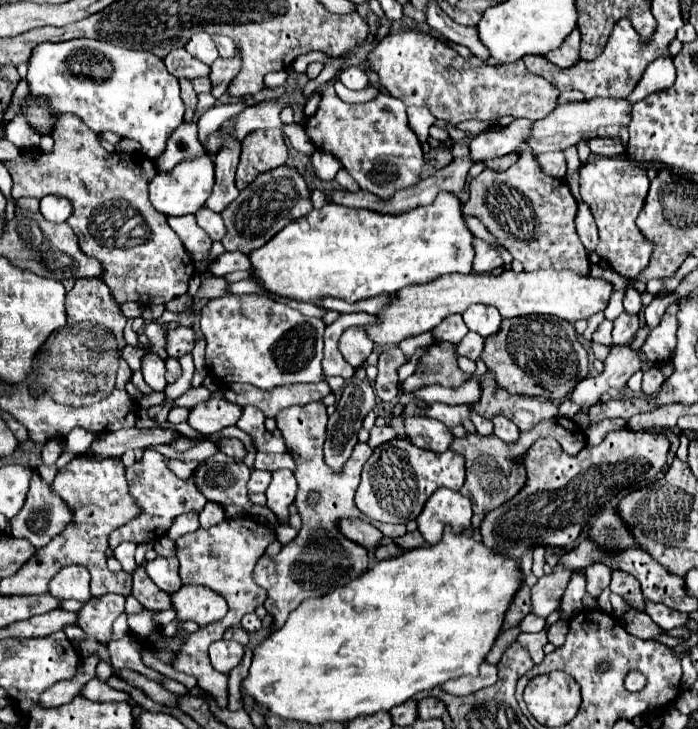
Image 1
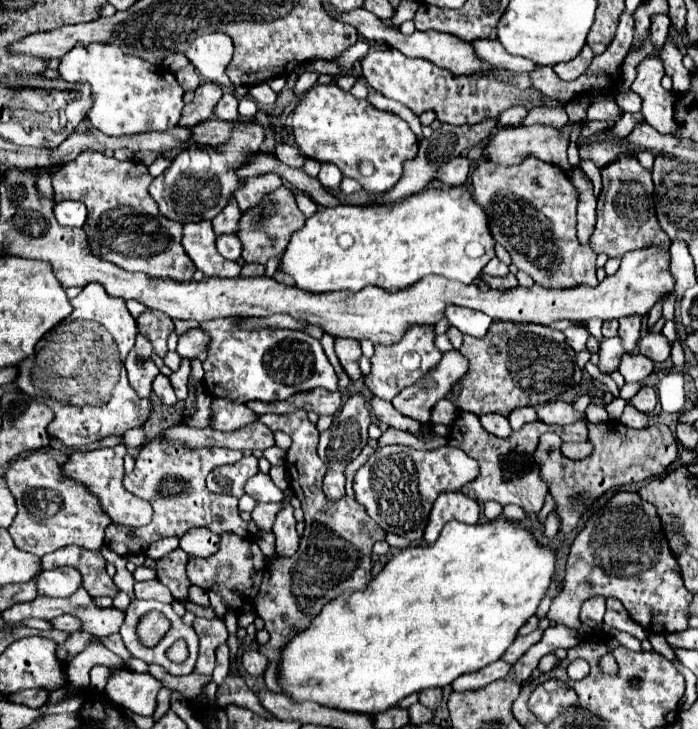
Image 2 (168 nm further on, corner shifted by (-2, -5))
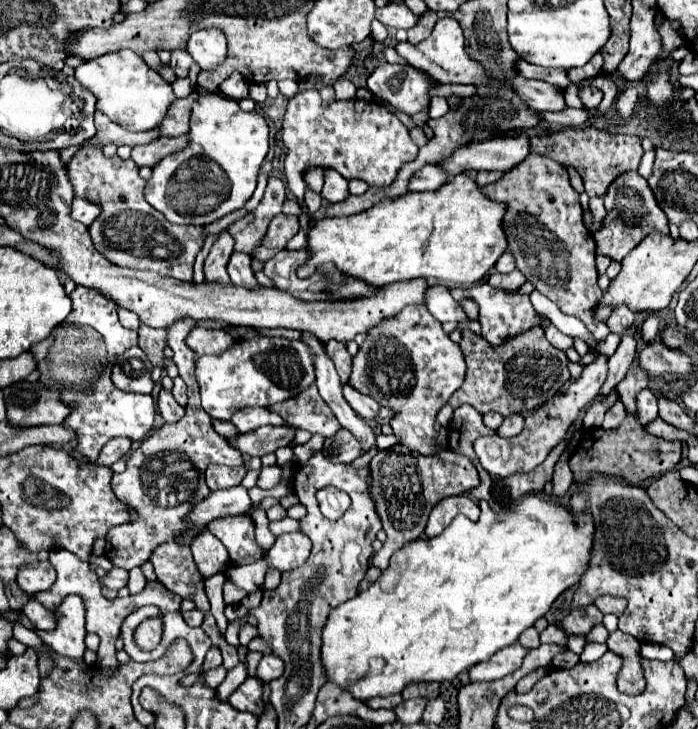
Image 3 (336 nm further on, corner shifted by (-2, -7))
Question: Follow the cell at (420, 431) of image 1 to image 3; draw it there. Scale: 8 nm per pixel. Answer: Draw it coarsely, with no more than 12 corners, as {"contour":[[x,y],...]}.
{"contour":[[342,385],[344,399],[362,419],[372,421],[380,405]]}

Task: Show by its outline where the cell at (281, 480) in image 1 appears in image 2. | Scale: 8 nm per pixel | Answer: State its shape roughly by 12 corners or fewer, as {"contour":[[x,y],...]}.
{"contour":[[290,491],[282,509],[272,533],[276,553],[290,557],[298,549],[298,533]]}

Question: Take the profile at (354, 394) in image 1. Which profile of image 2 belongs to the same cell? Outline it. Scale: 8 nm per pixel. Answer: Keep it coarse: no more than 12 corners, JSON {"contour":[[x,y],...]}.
{"contour":[[352,395],[320,433],[318,455],[334,471],[368,441],[370,407]]}

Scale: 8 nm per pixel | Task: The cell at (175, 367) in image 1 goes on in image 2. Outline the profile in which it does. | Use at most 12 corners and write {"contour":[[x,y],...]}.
{"contour":[[182,359],[170,375],[178,399],[188,397],[190,359]]}

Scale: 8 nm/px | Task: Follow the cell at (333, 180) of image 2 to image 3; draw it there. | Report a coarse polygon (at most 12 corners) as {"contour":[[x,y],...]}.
{"contour":[[324,171],[322,197],[338,203],[348,197],[348,181],[340,173]]}

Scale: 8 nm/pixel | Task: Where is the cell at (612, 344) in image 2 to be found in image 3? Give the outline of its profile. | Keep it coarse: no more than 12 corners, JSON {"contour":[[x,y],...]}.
{"contour":[[608,357],[524,413],[512,439],[476,439],[494,479],[528,473],[566,437],[606,379]]}

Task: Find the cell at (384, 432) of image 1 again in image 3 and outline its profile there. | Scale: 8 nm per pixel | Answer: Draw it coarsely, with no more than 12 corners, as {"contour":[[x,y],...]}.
{"contour":[[424,305],[368,331],[348,383],[394,411],[402,445],[440,451],[460,345]]}

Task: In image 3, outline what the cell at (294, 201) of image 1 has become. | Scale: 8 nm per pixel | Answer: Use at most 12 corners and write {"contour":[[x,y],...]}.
{"contour":[[276,215],[256,249],[260,261],[272,259],[298,233],[298,217]]}

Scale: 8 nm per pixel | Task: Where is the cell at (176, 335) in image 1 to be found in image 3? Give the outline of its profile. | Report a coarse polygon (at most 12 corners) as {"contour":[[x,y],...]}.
{"contour":[[194,327],[186,343],[196,355],[234,345],[226,329]]}

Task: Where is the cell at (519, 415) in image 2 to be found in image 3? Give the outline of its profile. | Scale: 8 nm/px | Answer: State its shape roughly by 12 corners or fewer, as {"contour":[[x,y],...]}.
{"contour":[[510,415],[502,421],[496,433],[514,437],[524,427],[522,415]]}

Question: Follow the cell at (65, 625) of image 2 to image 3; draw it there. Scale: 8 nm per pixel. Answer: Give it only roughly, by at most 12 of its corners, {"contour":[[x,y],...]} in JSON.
{"contour":[[32,599],[22,611],[38,629],[56,625],[54,613]]}

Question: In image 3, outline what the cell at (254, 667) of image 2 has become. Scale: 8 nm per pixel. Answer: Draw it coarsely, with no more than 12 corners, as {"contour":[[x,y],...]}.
{"contour":[[264,655],[256,671],[266,683],[284,673],[284,661]]}

